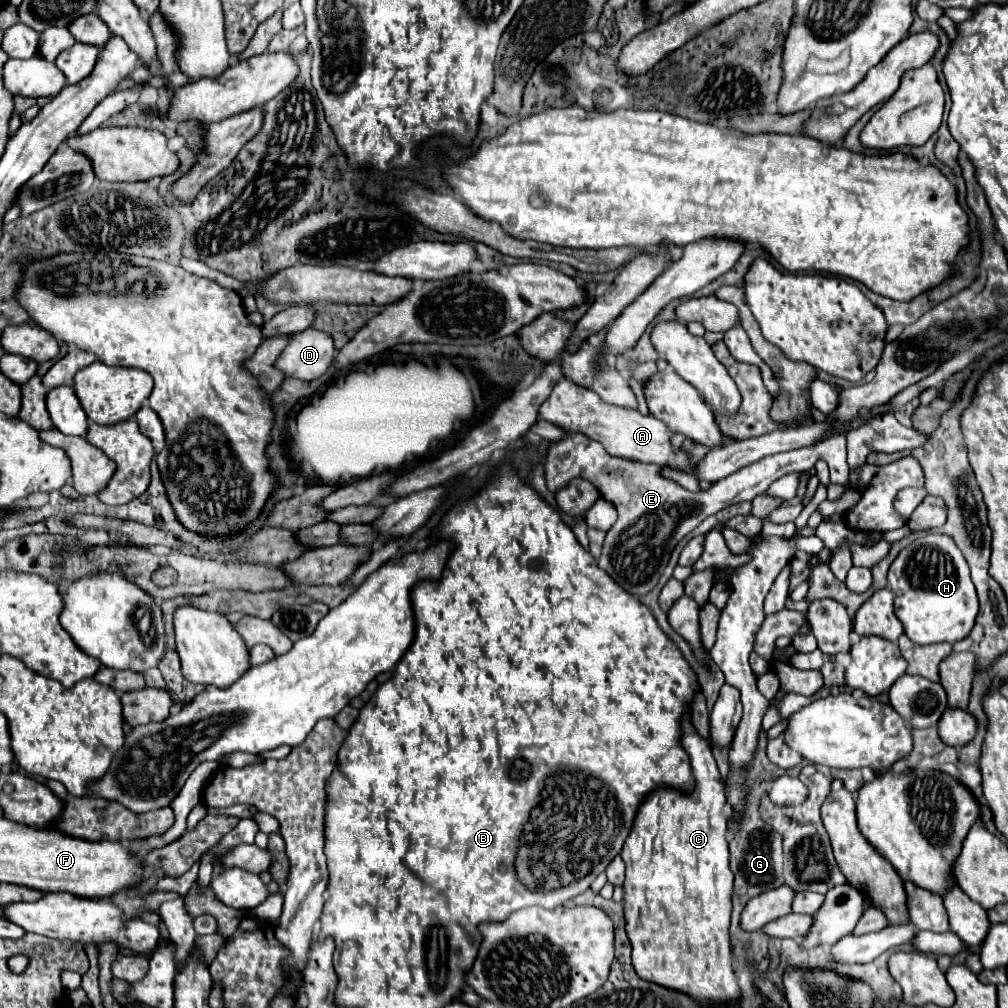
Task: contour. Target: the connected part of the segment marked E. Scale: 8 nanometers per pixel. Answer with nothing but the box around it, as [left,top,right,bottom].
[544,432,848,596]

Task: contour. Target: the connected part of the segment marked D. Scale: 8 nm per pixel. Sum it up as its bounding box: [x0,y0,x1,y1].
[276,328,334,380]

